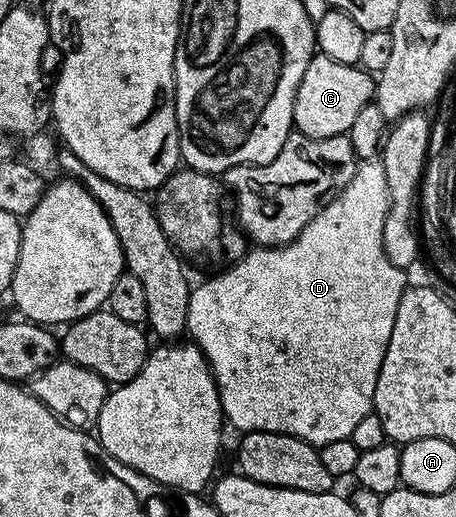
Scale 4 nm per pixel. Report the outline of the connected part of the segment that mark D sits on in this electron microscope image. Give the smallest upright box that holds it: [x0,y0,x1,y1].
[185,159,407,447]

